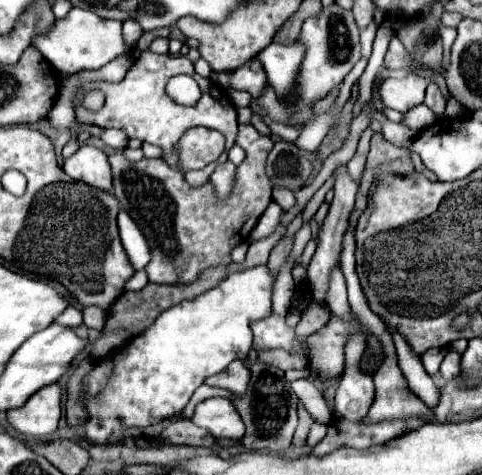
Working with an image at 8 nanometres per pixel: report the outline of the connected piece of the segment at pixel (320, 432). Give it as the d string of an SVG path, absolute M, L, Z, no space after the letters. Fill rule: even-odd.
M314 424L314 426L310 428L310 434L308 434L308 446L314 448L324 436L326 436L326 426L324 426L324 424L322 424L322 426L320 426L320 424Z

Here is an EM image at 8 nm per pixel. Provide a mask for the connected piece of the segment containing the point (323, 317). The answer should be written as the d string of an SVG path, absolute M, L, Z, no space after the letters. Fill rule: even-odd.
M310 302L310 306L306 308L306 312L302 314L302 320L300 320L300 322L298 322L298 326L296 326L298 340L300 340L300 342L304 342L310 334L318 332L318 330L326 324L328 316L330 316L330 314L328 314L324 308L320 308L318 304Z

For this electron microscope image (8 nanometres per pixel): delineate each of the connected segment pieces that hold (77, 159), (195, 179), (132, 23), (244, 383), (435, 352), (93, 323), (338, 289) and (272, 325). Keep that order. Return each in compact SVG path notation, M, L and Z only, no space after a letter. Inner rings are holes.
M90 144L82 146L74 156L66 158L62 168L72 180L80 180L104 192L112 190L112 172L108 156Z
M214 162L206 166L206 168L202 168L202 170L194 170L194 172L186 172L186 182L190 184L190 186L202 186L202 184L206 184L208 182L208 178L210 178L210 174L214 172L214 168L218 166L218 162Z
M132 18L123 23L122 31L125 43L130 48L136 45L139 38L143 34L143 30L138 22L136 22L136 20L132 20Z
M234 360L230 366L228 366L228 372L220 372L220 374L214 374L206 380L208 386L218 386L218 388L226 388L230 392L234 392L236 396L240 394L246 394L246 388L248 388L248 382L250 382L250 370L248 366L244 364L244 360Z
M432 348L432 350L428 350L428 352L424 352L420 356L420 360L422 360L422 364L424 364L424 368L426 368L426 372L430 376L436 376L438 374L438 368L440 368L440 362L442 362L444 354L446 354L444 348L442 350L440 348Z
M86 306L84 308L84 324L88 328L94 328L94 330L102 332L102 328L106 324L106 312L100 310L98 306Z
M334 270L330 276L330 290L328 290L328 304L332 306L332 312L342 318L346 324L354 322L354 314L350 310L348 298L346 298L346 284L344 284L344 276L340 270Z
M276 314L254 322L252 332L254 332L254 350L262 350L262 348L294 350L294 346L298 346L294 330L286 326L286 318Z

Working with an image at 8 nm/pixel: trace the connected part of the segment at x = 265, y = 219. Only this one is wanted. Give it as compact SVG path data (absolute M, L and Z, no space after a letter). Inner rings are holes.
M272 202L272 204L266 208L266 212L262 214L260 222L256 224L256 228L252 230L248 242L256 242L256 240L266 238L268 234L272 234L272 232L276 230L276 226L280 224L280 216L282 216L282 208L280 208L276 202Z

